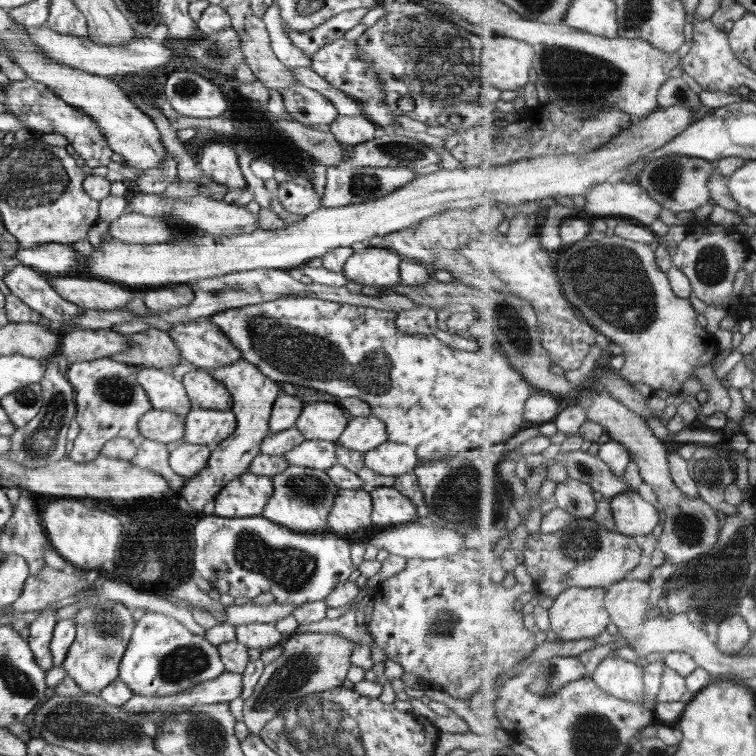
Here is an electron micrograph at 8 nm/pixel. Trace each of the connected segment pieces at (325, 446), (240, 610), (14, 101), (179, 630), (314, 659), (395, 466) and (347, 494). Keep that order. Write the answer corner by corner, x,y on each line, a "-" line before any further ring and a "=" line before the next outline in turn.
304,440
284,456
289,466
326,471
337,462
335,453
337,445
335,441
=
246,602
243,605
229,605
225,608
225,622
234,627
240,626
241,624
250,623
276,623
279,619
282,619
289,614
293,614
296,607
294,604
276,604
271,603
268,606
256,605
251,602
=
28,77
24,80
10,81
3,86
6,96
5,112
15,114
23,122
26,129
43,132
43,134
62,134
72,144
75,152
80,155
80,162
90,168
106,166
110,161
113,150
109,147
100,125
79,108
65,103
52,89
44,83
35,82
=
148,611
134,625
119,664
119,678
140,696
174,696
225,671
217,646
193,634
173,617
=
297,633
285,637
283,654
265,665
253,694
244,701
243,716
250,735
259,734
288,701
347,685
354,642
337,633
=
388,440
364,453
364,467
391,477
410,473
419,463
419,457
410,445
=
339,489
328,515
332,533
353,533
372,524
373,500
364,489

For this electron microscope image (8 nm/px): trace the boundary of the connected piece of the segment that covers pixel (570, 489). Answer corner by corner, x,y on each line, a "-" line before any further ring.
570,476
558,484
556,502
577,517
592,518
599,511
596,491
589,482

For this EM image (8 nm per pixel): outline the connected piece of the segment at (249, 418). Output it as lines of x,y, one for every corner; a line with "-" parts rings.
243,359
222,368
203,369
203,371
219,380
228,389
233,401
231,411
237,419
237,427
226,440
214,446
205,468
187,479
178,492
198,512
202,512
206,502
214,501
215,496
228,482
248,472
252,460
258,456
263,440
269,436
271,411
276,398
284,391
284,386
270,380
255,364

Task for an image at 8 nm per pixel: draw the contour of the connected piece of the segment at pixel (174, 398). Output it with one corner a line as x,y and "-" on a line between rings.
138,366
137,379
148,395
154,410
186,416
192,404
185,386
170,371
156,367

